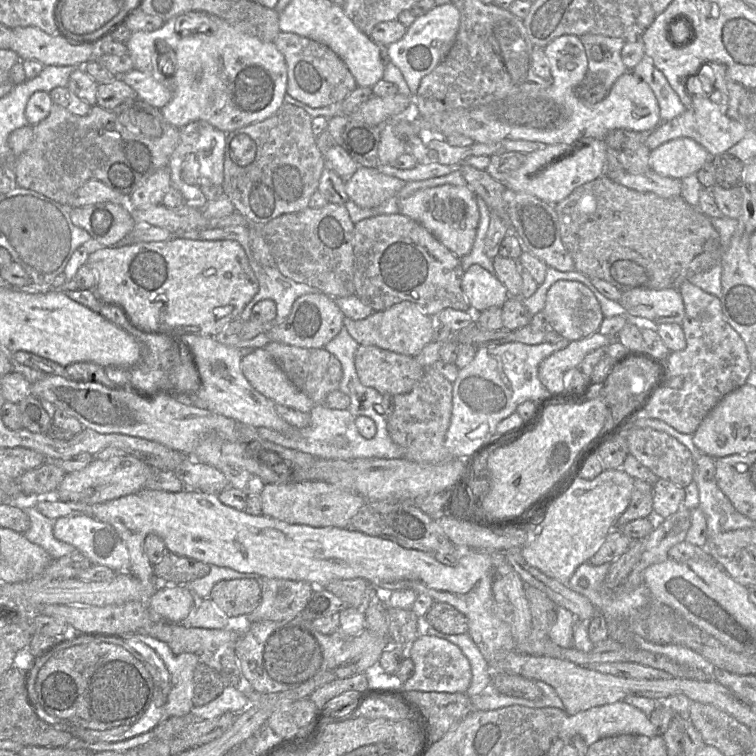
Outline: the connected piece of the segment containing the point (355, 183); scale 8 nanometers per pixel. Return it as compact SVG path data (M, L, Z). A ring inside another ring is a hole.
M360 166L351 178L344 181L344 189L359 207L374 208L396 196L406 183L381 173L377 168Z

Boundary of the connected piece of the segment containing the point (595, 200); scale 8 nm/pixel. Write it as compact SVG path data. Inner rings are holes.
M602 175L576 188L569 196L555 204L554 209L558 217L562 242L574 261L575 269L588 278L605 280L622 292L635 288L652 290L672 288L678 290L681 284L689 280L691 276L721 263L722 246L719 234L714 228L711 219L703 214L698 207L688 204L682 196L663 198L652 192L639 192L615 182L606 175Z

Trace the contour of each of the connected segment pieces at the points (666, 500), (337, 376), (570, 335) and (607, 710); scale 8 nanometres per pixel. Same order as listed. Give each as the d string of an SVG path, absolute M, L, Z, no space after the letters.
M658 479L653 487L653 515L656 520L666 519L683 505L685 490L673 482Z
M271 341L264 349L271 355L290 381L314 404L322 404L325 397L339 389L342 378L342 367L336 356L323 348L301 348L280 342Z
M578 281L555 282L547 292L543 311L551 328L569 341L580 340L598 332L604 319L601 305L595 295Z
M621 700L595 706L575 715L566 716L560 724L558 739L567 744L571 743L574 737L581 737L587 745L591 745L599 739L622 734L654 737L656 736L656 731L650 722L649 716L640 709Z

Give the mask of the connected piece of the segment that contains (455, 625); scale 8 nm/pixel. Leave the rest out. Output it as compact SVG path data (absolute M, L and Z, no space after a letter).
M434 601L426 613L431 626L445 634L463 634L468 632L467 618L463 613L447 602Z

